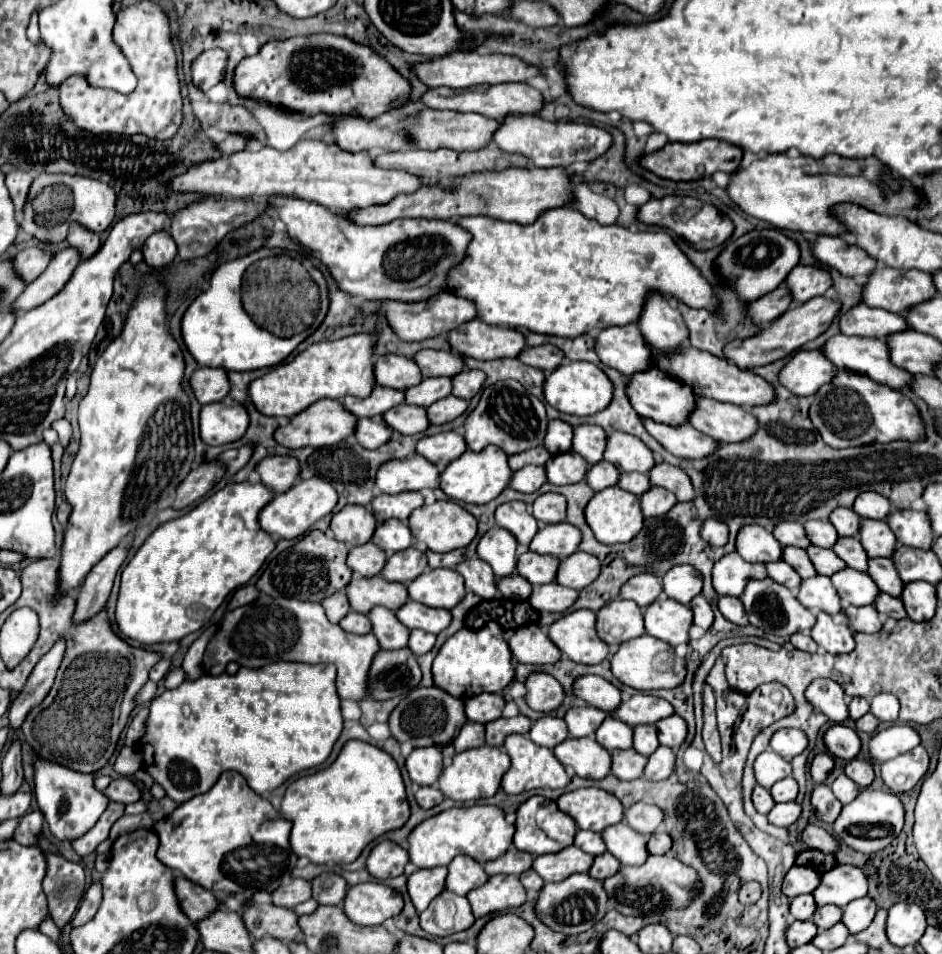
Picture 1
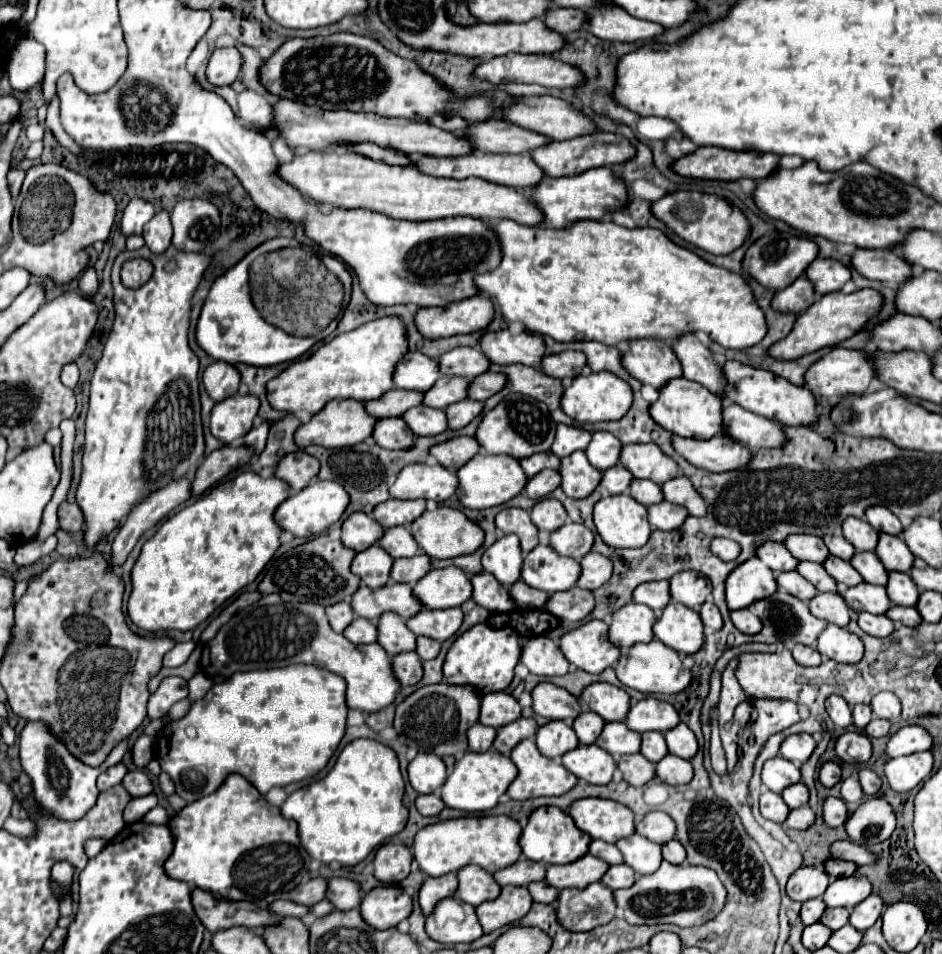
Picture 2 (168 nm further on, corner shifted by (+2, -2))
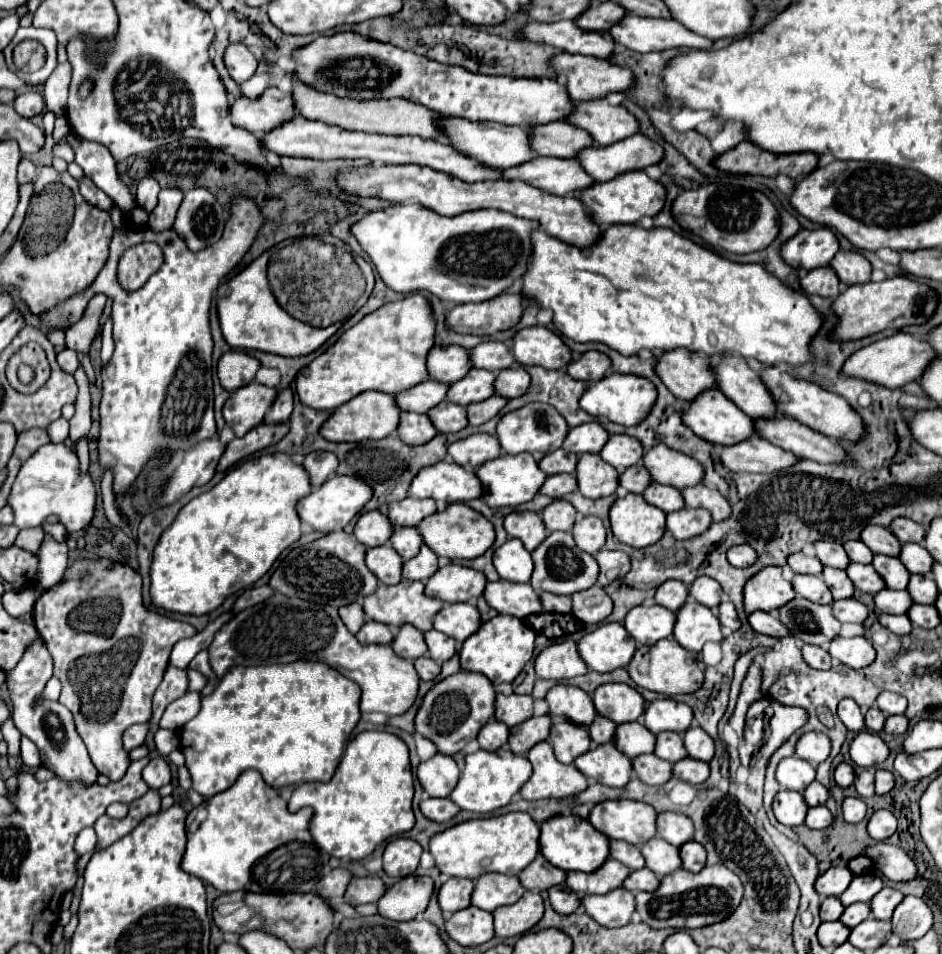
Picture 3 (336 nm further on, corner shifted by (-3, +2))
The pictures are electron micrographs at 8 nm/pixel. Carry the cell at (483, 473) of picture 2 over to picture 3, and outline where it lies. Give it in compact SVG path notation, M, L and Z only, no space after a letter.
M520 453L520 455L502 455L498 459L486 461L476 475L480 477L484 485L484 501L490 507L518 507L526 501L532 501L538 493L540 485L546 481L546 473L540 471L536 459L532 453Z

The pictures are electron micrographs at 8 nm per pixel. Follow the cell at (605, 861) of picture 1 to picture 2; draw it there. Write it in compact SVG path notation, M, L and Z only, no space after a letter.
M625 863L621 865L611 865L607 869L607 873L603 875L601 883L609 889L623 889L623 887L631 887L635 881L635 873L631 867L627 867Z

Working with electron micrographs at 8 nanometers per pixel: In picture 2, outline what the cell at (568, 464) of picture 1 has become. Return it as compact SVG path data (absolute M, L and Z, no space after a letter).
M575 451L569 457L561 459L561 489L567 497L581 499L587 497L601 481L601 471L591 467L585 457L585 451Z

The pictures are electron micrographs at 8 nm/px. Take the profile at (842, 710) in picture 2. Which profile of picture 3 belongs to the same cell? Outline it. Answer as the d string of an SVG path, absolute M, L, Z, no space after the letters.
M842 699L838 705L838 717L846 725L848 731L860 733L864 729L864 715L860 713L860 707L852 699Z

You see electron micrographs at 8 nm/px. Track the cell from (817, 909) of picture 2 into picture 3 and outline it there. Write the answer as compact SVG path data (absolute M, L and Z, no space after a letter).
M826 897L820 905L822 921L838 921L842 913L844 913L844 905L840 903L838 897Z

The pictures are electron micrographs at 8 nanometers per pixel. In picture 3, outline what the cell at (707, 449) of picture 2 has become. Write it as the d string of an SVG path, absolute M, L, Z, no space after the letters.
M762 437L742 441L740 445L722 447L720 457L724 467L732 469L734 473L774 473L800 461L800 457L794 453L784 451Z

